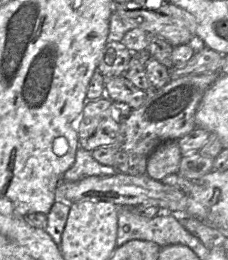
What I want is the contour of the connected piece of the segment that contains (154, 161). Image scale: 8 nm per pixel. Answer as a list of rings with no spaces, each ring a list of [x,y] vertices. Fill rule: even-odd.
[[[177,140],[163,142],[147,160],[147,175],[155,180],[162,181],[166,176],[177,173],[182,156]]]

